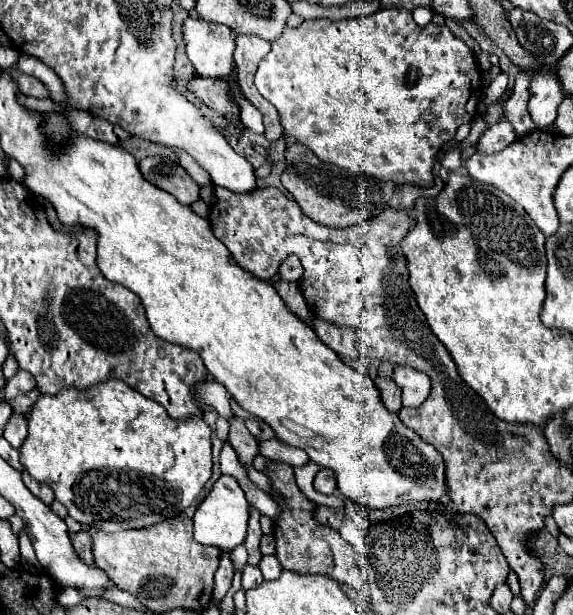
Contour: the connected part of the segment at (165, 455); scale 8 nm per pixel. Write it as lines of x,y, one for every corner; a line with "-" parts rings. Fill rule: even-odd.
108,379
104,383
88,387
84,391
76,389
76,387
68,387
68,389
62,389
60,393
56,393
54,397
52,395
40,395
36,405
32,407
30,415
28,415
28,439
20,447
20,453
22,453
22,465
26,467
26,471
36,481
46,483
46,485
52,487
56,499
62,505
66,505
70,517
74,517
78,523
92,525
94,529
116,533
116,531
124,531
124,529
148,527
148,525
160,523
164,519
178,517
196,499
196,495
202,491
206,481
212,477
212,439
210,439
210,435
212,435
212,429
208,427
208,423
202,417
172,419
160,403
144,397
142,393
128,387
128,383
124,383
120,379

